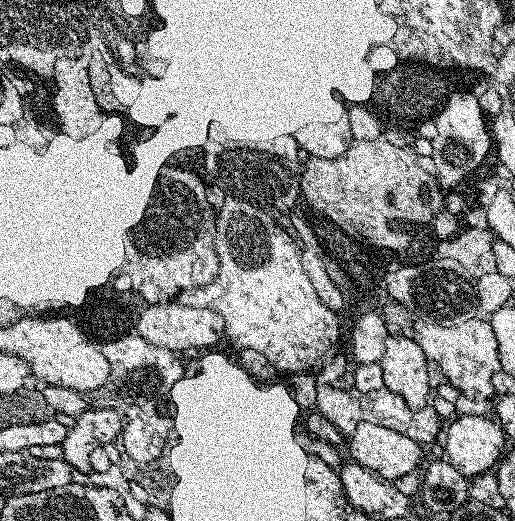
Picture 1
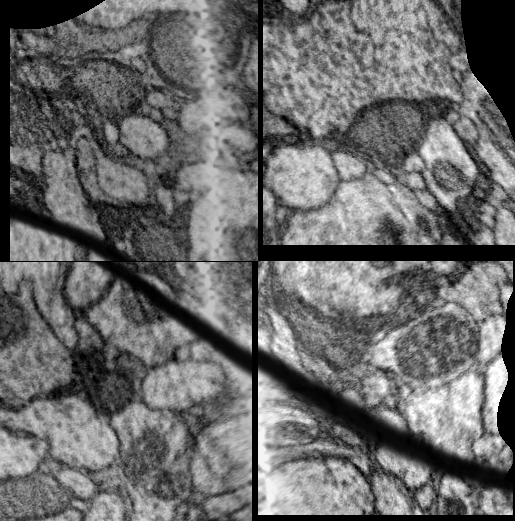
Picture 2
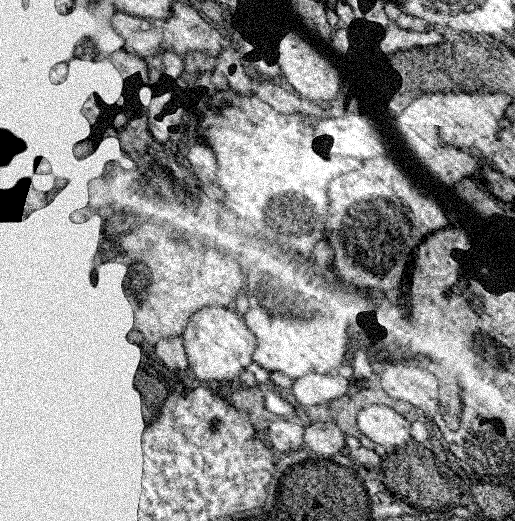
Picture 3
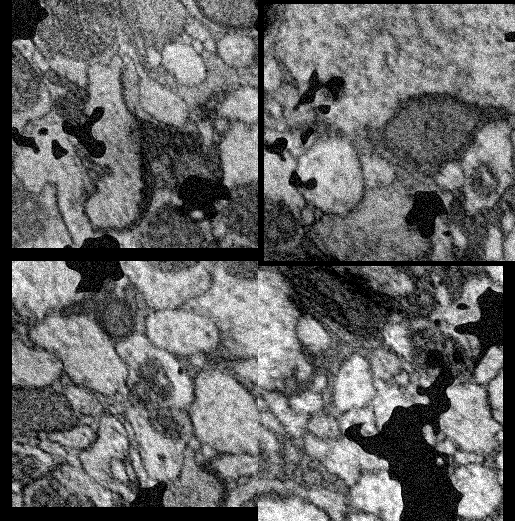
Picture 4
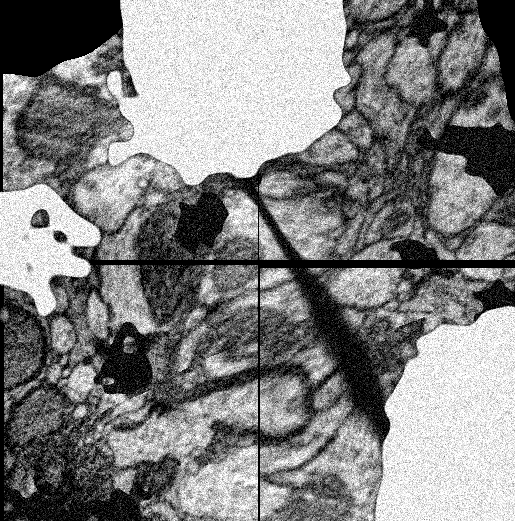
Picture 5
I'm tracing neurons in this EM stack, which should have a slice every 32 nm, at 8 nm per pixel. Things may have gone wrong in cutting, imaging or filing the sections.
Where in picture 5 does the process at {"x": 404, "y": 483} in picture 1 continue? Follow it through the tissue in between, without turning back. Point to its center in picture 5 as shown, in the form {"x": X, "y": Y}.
{"x": 448, "y": 15}

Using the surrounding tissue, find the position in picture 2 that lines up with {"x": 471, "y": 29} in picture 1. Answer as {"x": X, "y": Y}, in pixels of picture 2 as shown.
{"x": 432, "y": 60}

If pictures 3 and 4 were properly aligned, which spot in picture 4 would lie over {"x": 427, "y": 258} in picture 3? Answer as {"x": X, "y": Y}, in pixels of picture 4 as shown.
{"x": 126, "y": 207}

